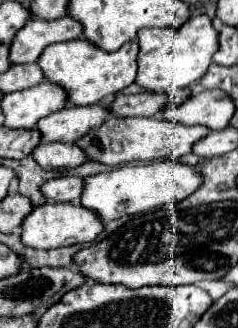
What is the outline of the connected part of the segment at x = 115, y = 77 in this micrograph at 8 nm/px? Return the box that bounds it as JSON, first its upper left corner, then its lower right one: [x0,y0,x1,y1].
[40,39,138,107]

